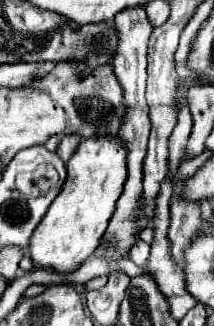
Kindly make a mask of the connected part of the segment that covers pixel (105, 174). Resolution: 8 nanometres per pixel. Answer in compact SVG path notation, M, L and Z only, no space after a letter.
M92 136L82 138L72 158L66 162L68 178L62 186L54 206L46 212L46 218L34 230L30 242L30 256L34 268L52 268L56 272L72 272L84 260L88 260L98 248L108 220L116 210L116 202L122 194L128 168L126 148L120 136Z

